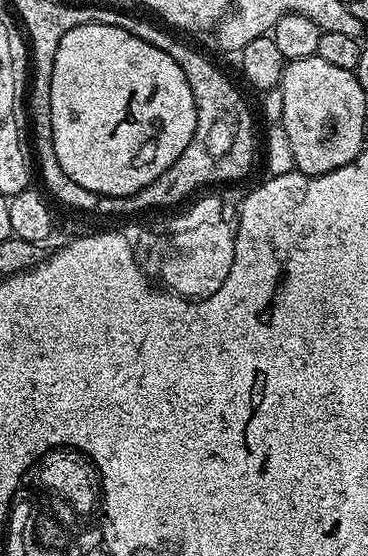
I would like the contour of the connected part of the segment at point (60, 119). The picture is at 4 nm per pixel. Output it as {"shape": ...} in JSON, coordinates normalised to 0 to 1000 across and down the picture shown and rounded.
{"shape":[[[217,45],[160,70],[139,128],[139,236],[149,286],[215,336],[236,336],[274,358],[351,354],[389,344],[399,329],[421,329],[508,272],[533,219],[519,149],[508,149],[497,121],[454,92],[410,85],[378,63],[310,45]]]}

